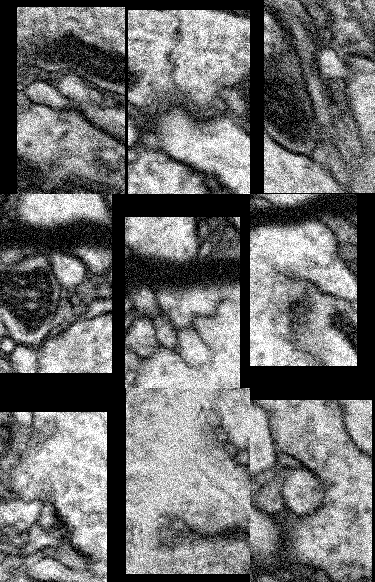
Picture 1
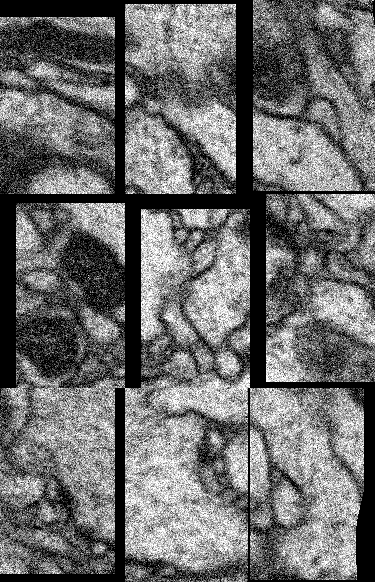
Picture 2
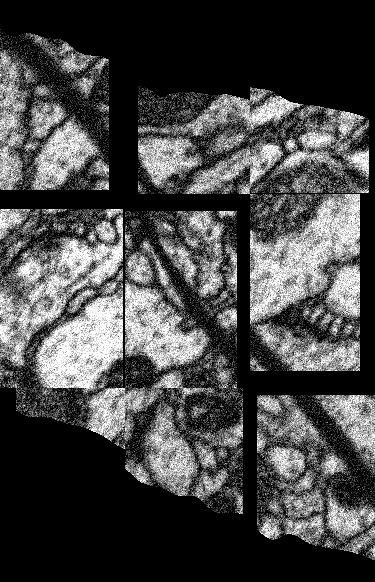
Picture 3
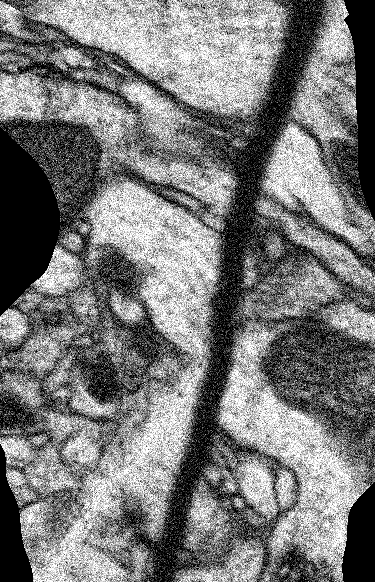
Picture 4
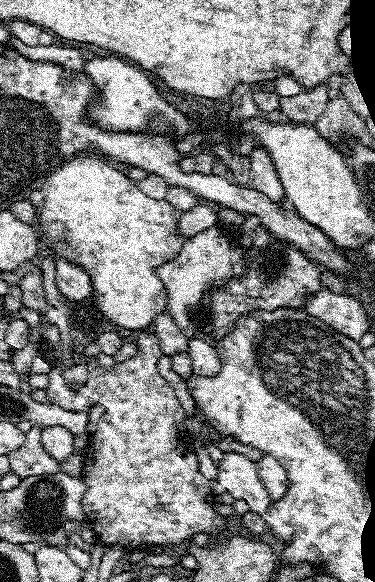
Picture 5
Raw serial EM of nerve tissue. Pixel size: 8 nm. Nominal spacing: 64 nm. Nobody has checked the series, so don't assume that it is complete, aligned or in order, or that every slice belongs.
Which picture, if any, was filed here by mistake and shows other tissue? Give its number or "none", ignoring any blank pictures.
none

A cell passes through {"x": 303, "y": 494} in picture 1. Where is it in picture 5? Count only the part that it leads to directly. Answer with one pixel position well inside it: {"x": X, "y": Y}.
{"x": 274, "y": 477}

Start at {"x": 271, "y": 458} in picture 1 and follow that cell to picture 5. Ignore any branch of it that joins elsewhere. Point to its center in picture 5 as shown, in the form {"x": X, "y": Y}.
{"x": 238, "y": 475}

